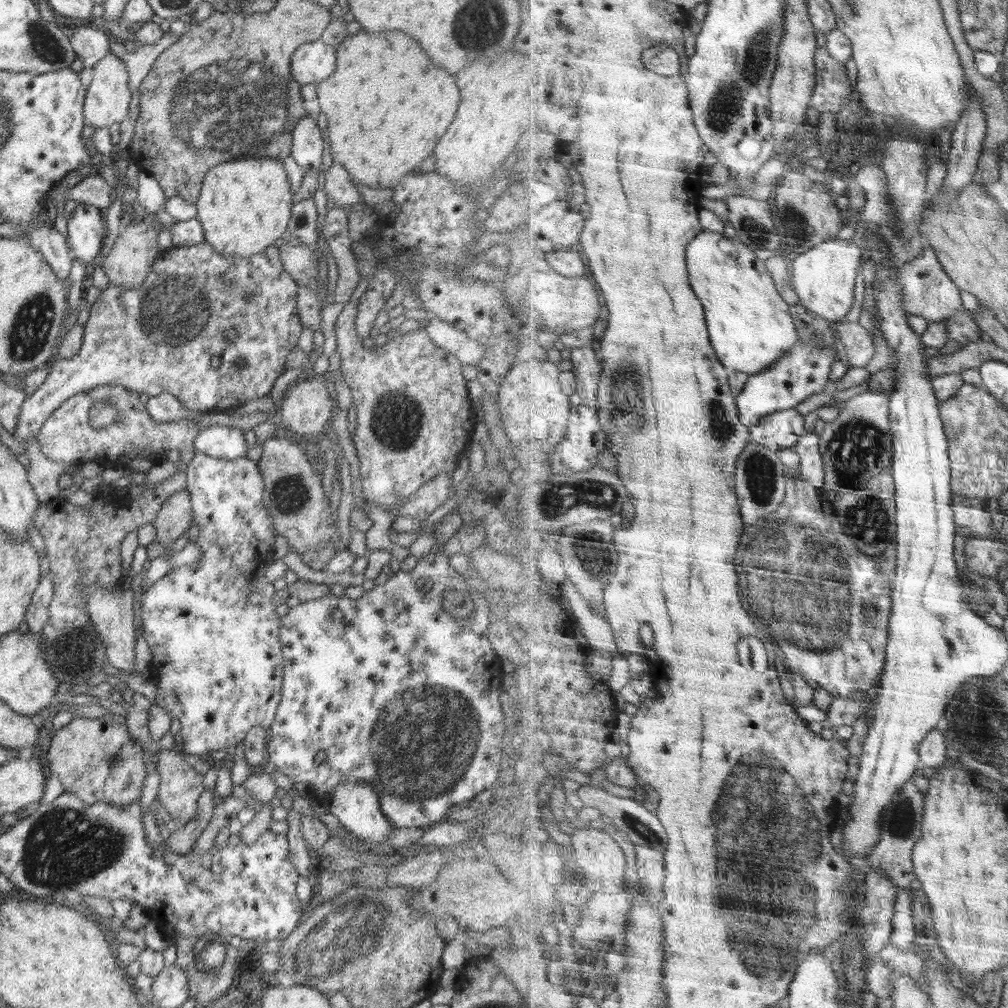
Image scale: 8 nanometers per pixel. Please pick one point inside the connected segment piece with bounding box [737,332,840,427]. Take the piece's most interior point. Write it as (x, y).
(805, 371)

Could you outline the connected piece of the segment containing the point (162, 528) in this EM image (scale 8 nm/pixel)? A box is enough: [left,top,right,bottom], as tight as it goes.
[152,490,193,552]

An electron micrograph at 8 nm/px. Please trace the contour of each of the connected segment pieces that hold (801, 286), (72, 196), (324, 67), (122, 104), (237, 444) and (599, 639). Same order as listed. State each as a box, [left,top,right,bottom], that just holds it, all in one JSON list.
[[792,239,867,323],[67,172,113,210],[291,39,336,86],[83,52,131,129],[193,425,248,460],[564,582,622,656]]

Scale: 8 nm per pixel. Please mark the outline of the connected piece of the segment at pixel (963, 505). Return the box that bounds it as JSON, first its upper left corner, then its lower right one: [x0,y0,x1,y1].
[954,493,1002,540]

